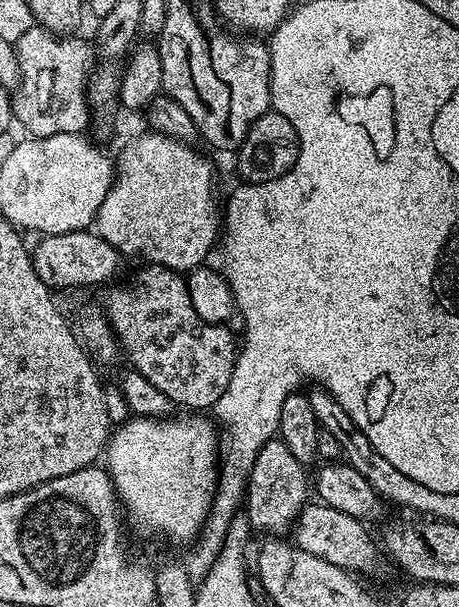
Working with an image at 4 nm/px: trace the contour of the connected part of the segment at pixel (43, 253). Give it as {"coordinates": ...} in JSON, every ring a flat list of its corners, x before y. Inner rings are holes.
{"coordinates":[[86,229,47,235,36,240,37,248,31,251,35,273,50,289,57,287,93,287,96,283,108,284,117,266,123,262,116,247,112,247,103,237,99,237,96,230]]}

